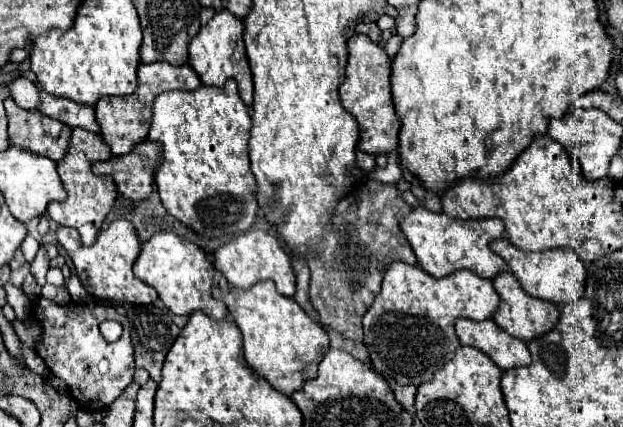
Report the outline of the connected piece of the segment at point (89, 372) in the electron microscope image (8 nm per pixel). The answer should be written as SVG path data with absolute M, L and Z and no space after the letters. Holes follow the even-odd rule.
M39 298L33 302L31 318L35 318L43 330L41 338L35 342L35 352L49 370L61 378L69 394L75 402L89 410L105 410L121 392L133 382L135 362L133 362L133 344L129 338L129 322L121 316L115 306L87 302L87 304L55 304L47 298ZM105 320L115 320L123 326L123 334L117 342L107 342L101 332L99 324Z

